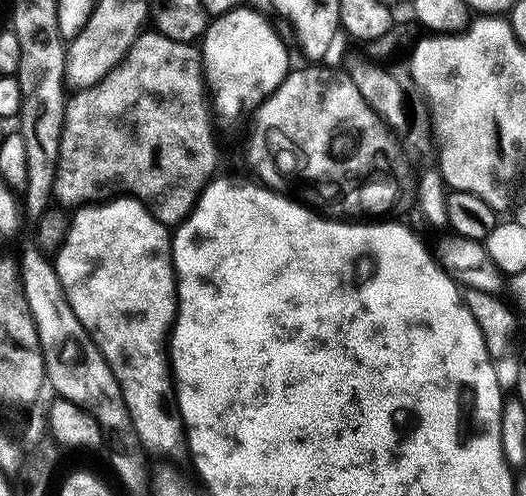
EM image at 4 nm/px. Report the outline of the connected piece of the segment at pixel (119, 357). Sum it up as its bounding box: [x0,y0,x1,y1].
[55,196,183,451]

